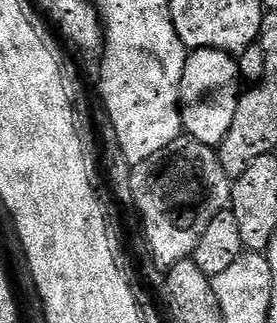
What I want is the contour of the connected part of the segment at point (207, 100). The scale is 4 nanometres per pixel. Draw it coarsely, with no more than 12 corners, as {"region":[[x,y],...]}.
{"region":[[226,51],[187,54],[183,130],[213,148],[236,115],[241,79]]}

